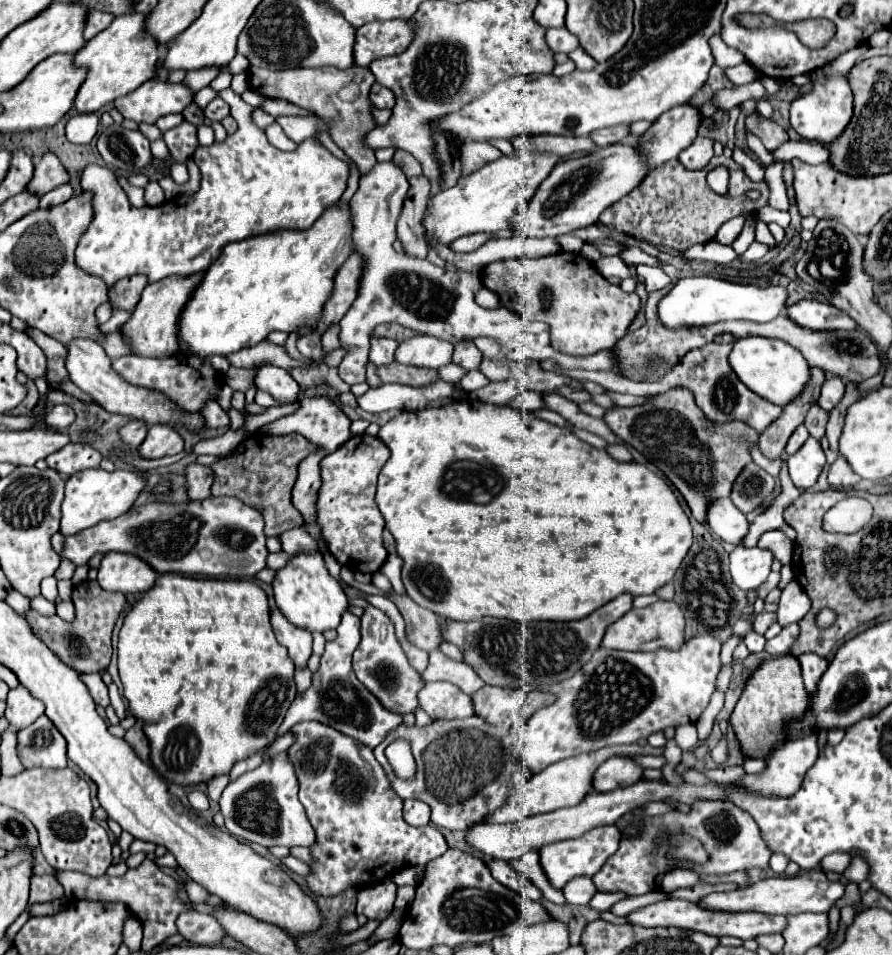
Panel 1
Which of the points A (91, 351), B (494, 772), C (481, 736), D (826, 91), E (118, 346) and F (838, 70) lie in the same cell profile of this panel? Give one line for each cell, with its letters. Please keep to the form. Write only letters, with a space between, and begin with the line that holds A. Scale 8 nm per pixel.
A
B C
D F
E

